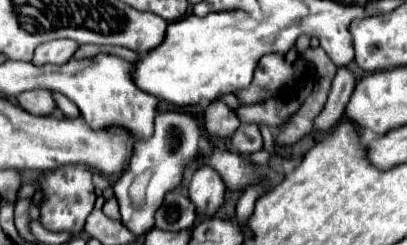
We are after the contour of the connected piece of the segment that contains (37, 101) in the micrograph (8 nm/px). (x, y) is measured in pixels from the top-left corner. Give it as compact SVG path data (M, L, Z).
M29 90L23 92L21 96L17 96L17 102L21 104L21 108L25 108L27 112L33 112L37 116L45 116L57 110L55 98L49 90Z

